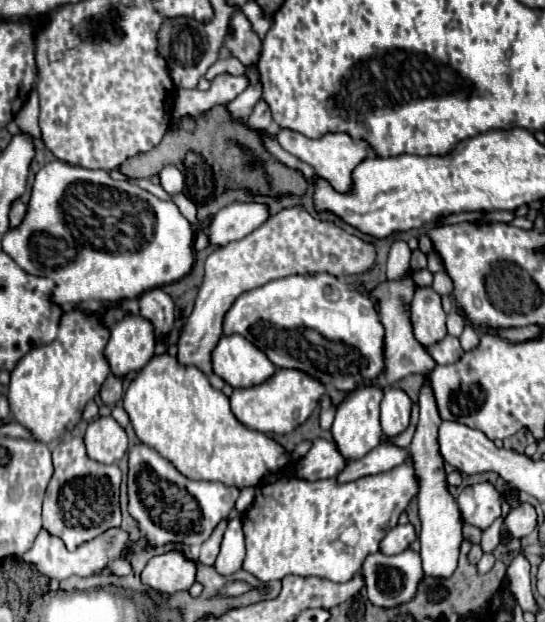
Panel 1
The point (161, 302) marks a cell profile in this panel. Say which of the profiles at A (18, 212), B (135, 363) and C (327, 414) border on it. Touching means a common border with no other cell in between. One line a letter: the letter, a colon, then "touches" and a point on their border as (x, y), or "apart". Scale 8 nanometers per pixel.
A: apart
B: touches (151, 326)
C: apart

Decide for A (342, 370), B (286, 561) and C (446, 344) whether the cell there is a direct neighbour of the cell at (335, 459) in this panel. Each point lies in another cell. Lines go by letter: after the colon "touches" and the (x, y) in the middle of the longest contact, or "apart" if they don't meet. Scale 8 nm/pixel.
A: apart
B: touches (313, 480)
C: apart

